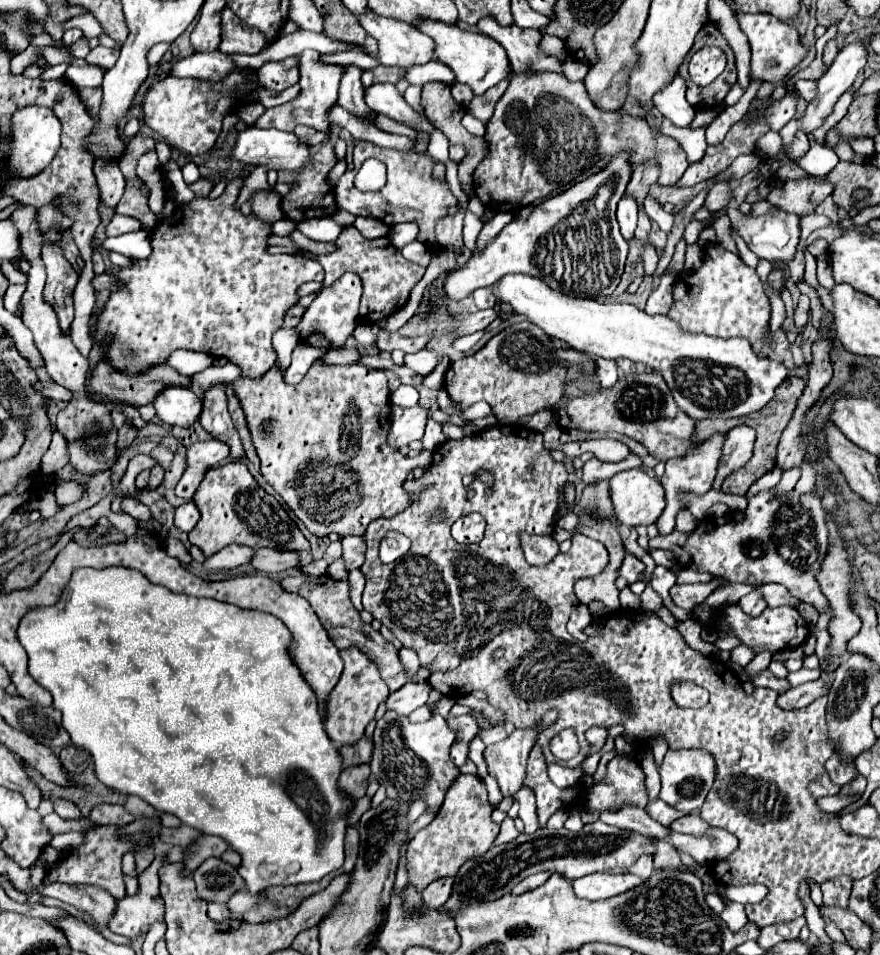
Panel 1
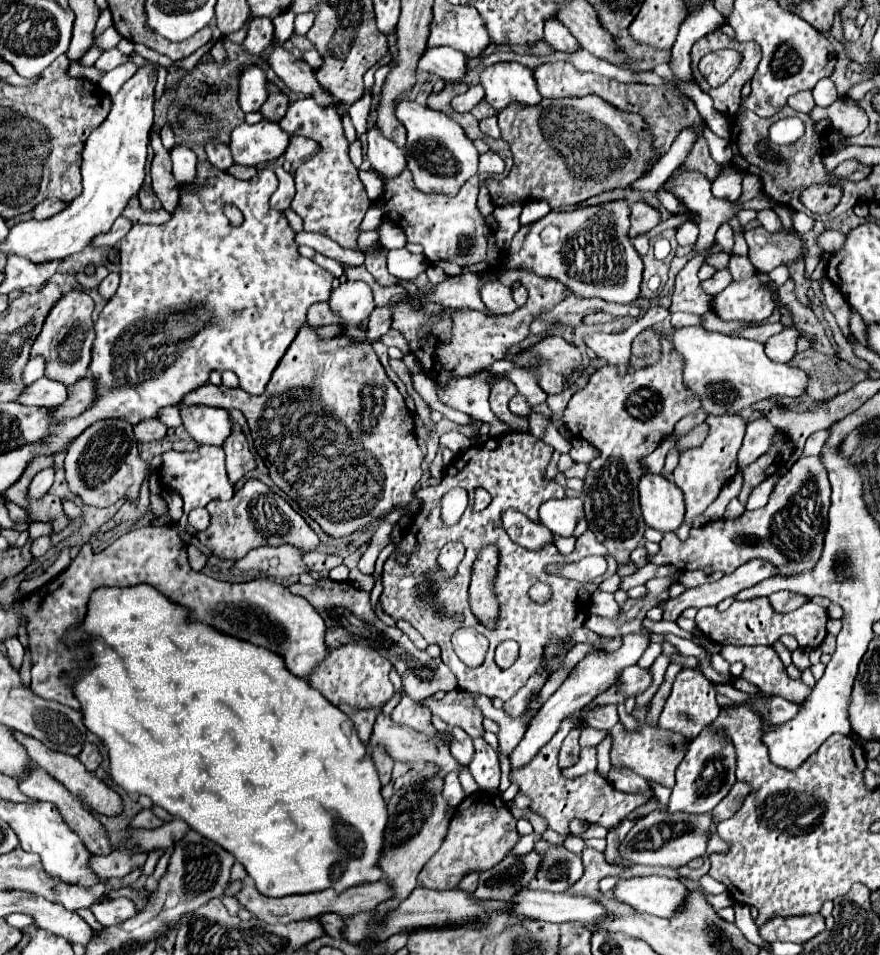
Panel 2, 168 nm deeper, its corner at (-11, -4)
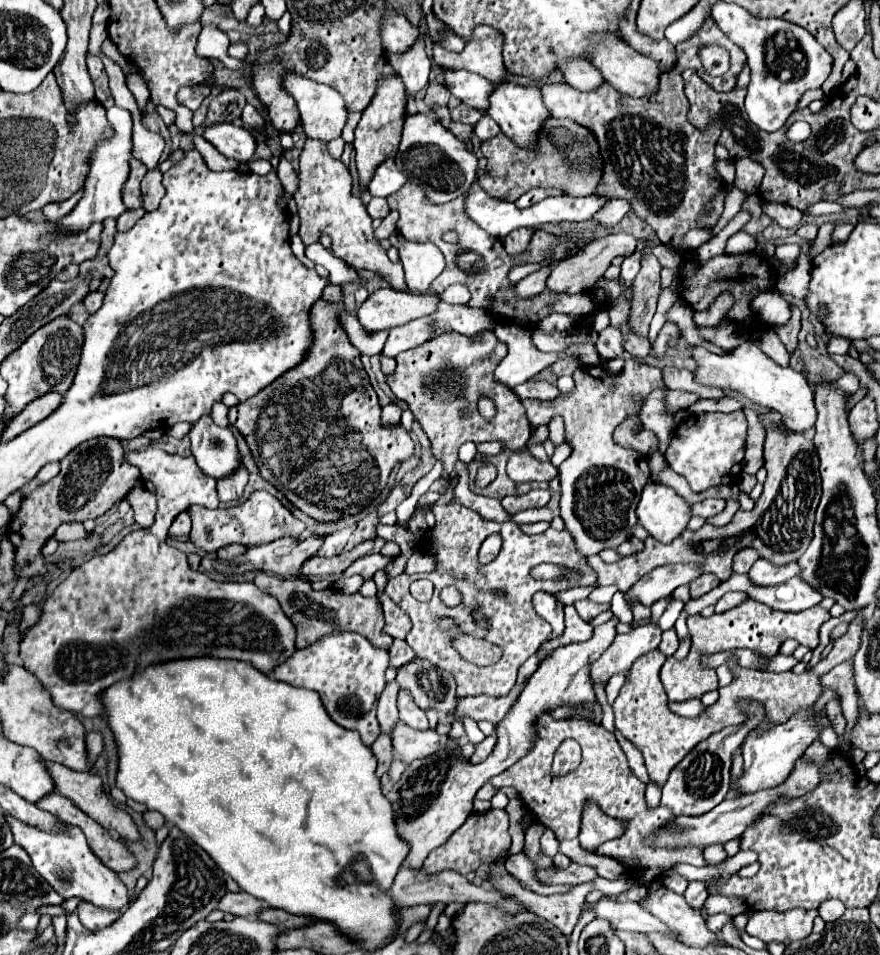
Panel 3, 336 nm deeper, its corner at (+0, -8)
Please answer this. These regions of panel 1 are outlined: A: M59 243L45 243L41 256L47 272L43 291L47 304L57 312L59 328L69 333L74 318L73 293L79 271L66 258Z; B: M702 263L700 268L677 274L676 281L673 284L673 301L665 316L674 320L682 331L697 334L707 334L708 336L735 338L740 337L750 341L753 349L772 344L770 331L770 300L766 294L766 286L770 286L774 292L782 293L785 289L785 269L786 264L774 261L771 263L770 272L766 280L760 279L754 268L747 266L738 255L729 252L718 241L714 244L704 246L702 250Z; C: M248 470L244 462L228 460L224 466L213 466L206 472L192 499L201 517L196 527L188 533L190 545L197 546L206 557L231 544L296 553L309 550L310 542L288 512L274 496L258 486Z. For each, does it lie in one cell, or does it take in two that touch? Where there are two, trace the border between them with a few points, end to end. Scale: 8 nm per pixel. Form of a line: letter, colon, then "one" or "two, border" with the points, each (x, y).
A: one
B: one
C: one

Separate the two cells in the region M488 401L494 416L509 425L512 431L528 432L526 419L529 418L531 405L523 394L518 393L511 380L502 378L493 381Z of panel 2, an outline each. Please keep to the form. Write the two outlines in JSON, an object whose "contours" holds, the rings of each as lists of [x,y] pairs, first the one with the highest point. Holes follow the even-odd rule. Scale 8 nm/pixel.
{"contours":[[[[502,378],[502,380],[493,381],[491,384],[488,401],[494,416],[497,416],[498,420],[509,425],[512,431],[524,433],[528,432],[527,420],[512,414],[509,409],[509,403],[517,393],[515,384],[512,384],[508,378]]],[[[517,393],[510,401],[509,409],[512,414],[527,419],[531,412],[531,405],[528,404],[523,394]]]]}

